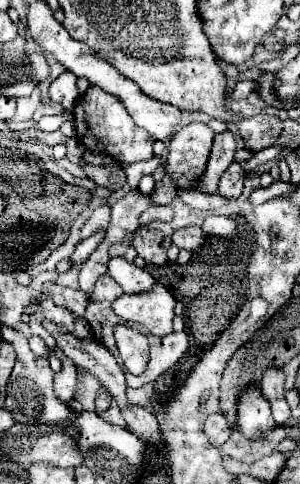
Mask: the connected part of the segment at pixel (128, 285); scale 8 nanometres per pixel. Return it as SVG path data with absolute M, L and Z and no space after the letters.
M111 258L109 260L109 274L127 294L141 294L153 288L153 278L143 268L127 262L125 258Z

